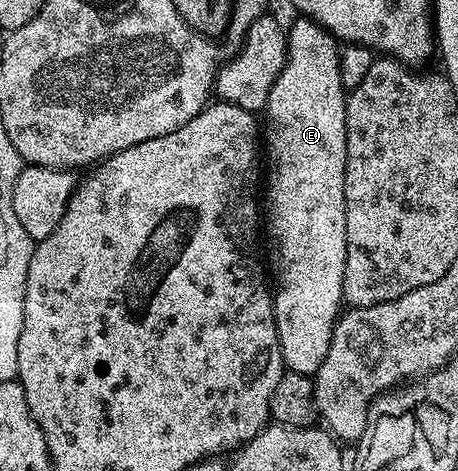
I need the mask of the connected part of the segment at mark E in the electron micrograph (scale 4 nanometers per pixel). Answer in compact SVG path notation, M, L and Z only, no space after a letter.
M298 17L295 20L286 31L286 67L280 77L276 77L264 108L264 155L270 158L270 184L264 187L264 235L270 238L270 255L274 258L272 279L278 282L278 291L276 287L272 298L283 368L313 377L317 375L320 365L324 365L324 357L328 357L334 324L338 322L344 307L344 169L348 92L342 83L339 40L308 18Z

